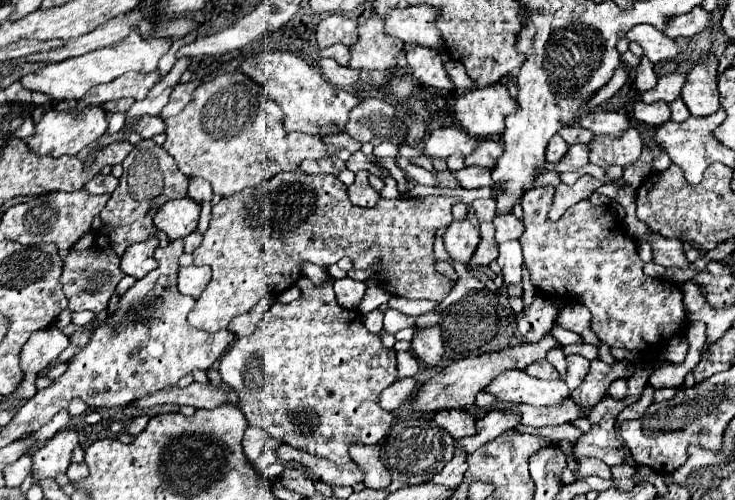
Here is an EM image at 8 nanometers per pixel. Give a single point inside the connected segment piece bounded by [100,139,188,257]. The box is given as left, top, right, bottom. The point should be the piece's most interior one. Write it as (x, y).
(141, 192)

